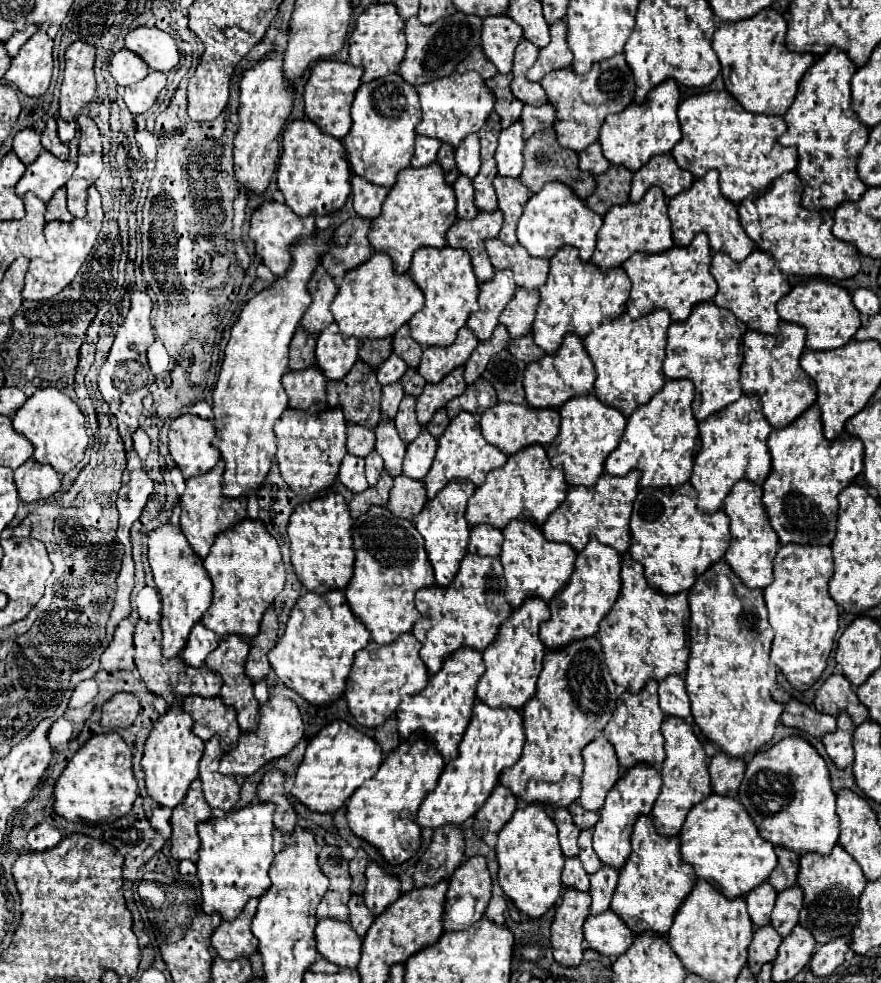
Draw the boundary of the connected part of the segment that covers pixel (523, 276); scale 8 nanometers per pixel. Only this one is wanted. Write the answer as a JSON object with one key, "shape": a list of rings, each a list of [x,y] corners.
{"shape":[[[491,238],[489,242],[485,242],[485,248],[493,268],[513,270],[517,286],[539,288],[541,284],[545,284],[549,274],[549,260],[533,258],[521,244],[509,246],[509,244],[503,244],[499,238]]]}

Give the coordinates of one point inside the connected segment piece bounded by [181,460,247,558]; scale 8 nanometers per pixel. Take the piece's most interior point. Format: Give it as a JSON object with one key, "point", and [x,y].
{"point":[204,514]}

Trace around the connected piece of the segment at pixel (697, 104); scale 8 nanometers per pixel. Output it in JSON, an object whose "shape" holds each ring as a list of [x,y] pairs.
{"shape":[[[709,90],[685,98],[679,106],[679,122],[683,138],[671,150],[677,164],[689,170],[695,178],[705,176],[711,168],[719,170],[721,192],[735,204],[761,192],[783,172],[797,168],[797,148],[779,144],[779,136],[785,134],[787,128],[783,116],[753,114],[745,110],[727,90]]]}

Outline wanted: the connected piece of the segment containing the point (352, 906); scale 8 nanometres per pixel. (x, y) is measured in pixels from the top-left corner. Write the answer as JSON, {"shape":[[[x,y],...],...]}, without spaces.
{"shape":[[[351,896],[349,900],[349,922],[353,926],[353,930],[359,936],[365,936],[365,932],[369,930],[369,926],[373,924],[373,914],[369,914],[369,908],[365,906],[363,896]]]}

